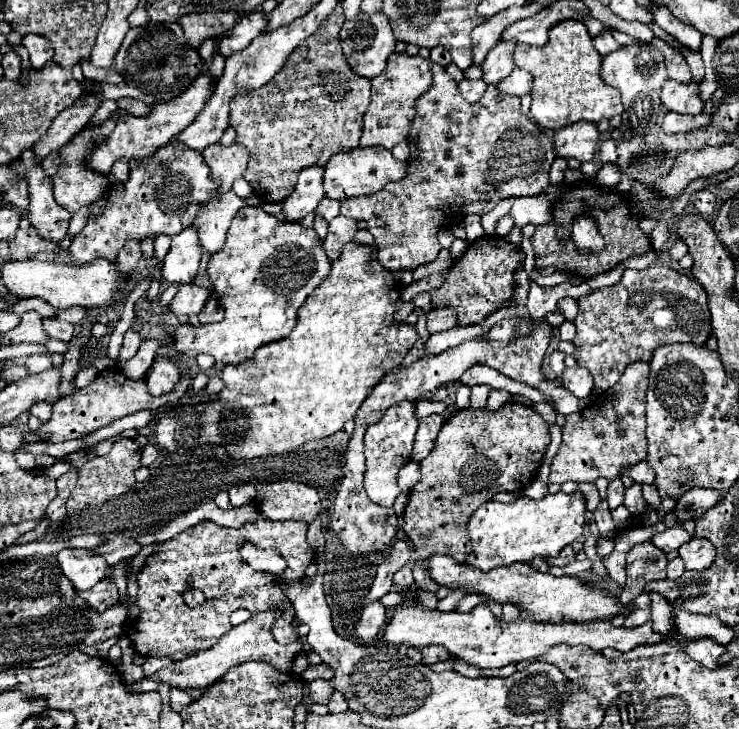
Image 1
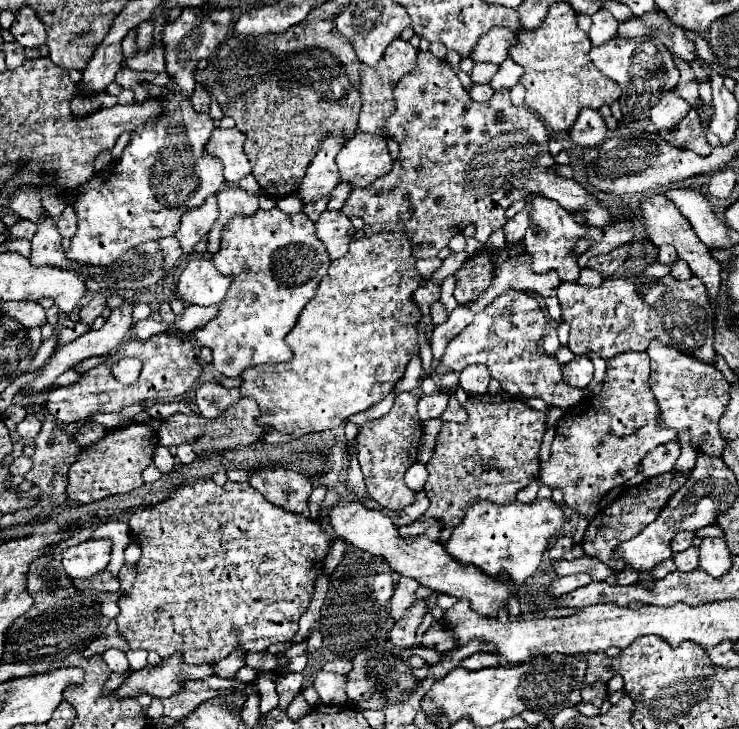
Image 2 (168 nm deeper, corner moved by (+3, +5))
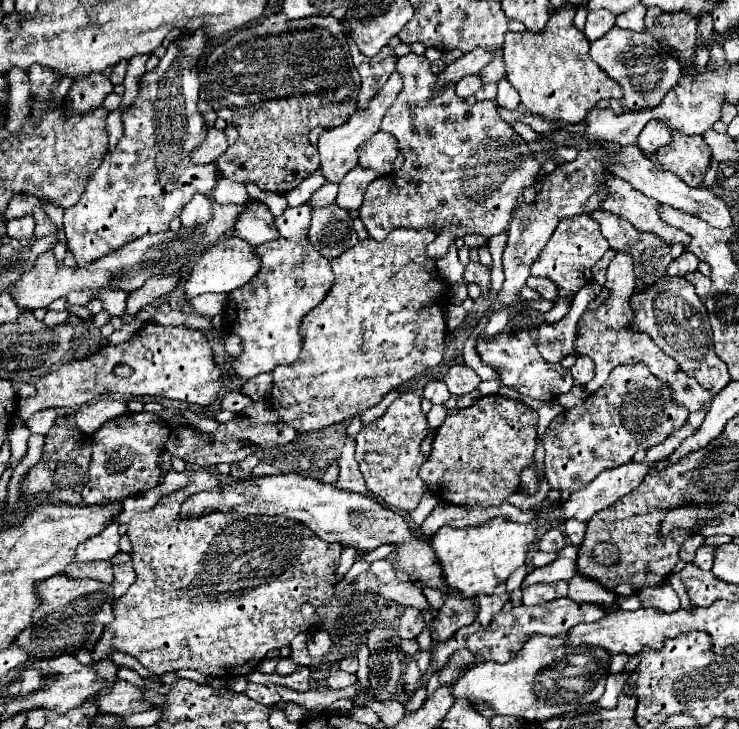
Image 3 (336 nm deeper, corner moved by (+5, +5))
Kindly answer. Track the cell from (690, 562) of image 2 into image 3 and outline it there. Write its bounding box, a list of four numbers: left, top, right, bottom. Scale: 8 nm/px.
[694,546,714,570]

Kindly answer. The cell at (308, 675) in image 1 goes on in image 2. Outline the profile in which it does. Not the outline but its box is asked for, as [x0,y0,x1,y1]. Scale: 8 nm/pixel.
[324,658,352,674]

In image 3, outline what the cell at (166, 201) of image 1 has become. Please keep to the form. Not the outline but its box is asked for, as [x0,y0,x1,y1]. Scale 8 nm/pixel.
[64,28,218,266]

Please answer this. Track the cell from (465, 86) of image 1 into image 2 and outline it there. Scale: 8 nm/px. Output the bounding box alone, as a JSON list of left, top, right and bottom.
[470,84,494,102]

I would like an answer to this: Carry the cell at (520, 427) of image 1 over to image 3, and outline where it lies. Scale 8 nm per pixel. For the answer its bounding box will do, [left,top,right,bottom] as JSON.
[420,396,538,510]

